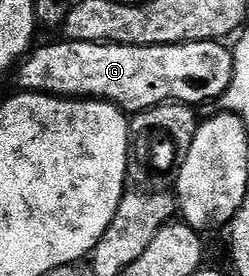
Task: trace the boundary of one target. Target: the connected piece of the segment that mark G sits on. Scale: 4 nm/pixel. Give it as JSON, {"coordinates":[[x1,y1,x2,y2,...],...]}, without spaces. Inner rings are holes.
{"coordinates":[[60,40,50,46,30,49,16,67,16,89,35,94,52,94,54,98,84,98,112,102,126,112,149,110,163,102,184,102,200,107,200,102,220,99,233,79,232,49,220,41,180,42,177,46,115,46,100,42,71,42]]}

